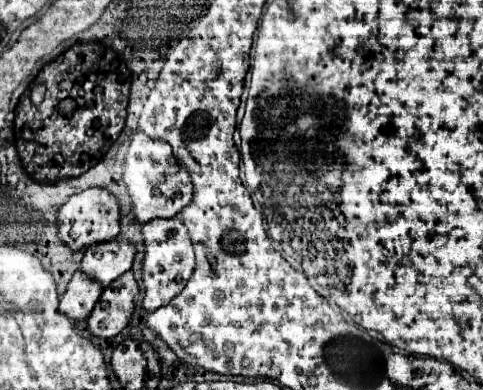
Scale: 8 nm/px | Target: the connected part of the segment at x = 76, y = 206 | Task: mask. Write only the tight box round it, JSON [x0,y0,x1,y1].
[56,188,120,252]

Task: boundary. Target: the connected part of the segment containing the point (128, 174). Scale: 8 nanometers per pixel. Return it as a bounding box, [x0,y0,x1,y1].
[122,134,192,224]

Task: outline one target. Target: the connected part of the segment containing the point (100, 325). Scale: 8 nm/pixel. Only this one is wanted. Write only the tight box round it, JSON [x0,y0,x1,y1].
[88,272,138,338]

